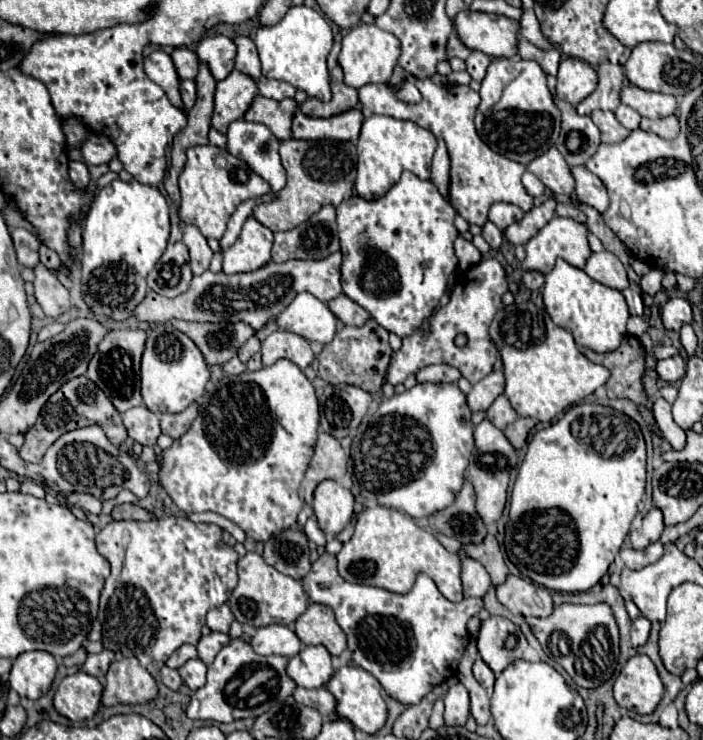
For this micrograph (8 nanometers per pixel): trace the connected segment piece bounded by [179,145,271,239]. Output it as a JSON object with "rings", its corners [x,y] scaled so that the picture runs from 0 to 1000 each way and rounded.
{"rings":[[[303,196],[272,199],[266,204],[266,223],[255,239],[255,253],[257,253],[255,291],[260,301],[280,304],[292,320],[303,320],[303,323],[312,323],[320,315],[323,299],[340,274],[360,266],[371,266],[385,258],[385,250],[377,242],[371,242],[349,218],[326,207],[320,207],[323,223],[309,226],[306,212],[312,207],[317,207],[317,201]]]}

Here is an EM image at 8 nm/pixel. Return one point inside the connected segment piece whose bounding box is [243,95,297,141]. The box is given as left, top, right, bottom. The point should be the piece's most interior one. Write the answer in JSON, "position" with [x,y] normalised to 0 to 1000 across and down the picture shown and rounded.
{"position":[393,155]}

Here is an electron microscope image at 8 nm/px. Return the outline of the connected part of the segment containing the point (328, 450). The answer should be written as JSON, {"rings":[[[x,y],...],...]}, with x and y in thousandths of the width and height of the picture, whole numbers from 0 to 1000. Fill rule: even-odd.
{"rings":[[[454,582],[454,596],[451,596],[451,604],[448,604],[448,615],[445,615],[445,620],[440,626],[440,634],[434,639],[434,647],[428,653],[431,674],[437,680],[442,680],[448,658],[462,647],[482,650],[494,639],[494,628],[496,628],[496,618],[485,607],[482,596],[474,588],[462,585],[462,582]]]}

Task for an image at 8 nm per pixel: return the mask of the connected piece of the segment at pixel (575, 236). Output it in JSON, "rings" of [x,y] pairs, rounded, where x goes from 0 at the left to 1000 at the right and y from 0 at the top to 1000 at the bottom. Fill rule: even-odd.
{"rings":[[[789,291],[772,309],[767,309],[767,315],[761,320],[752,323],[752,328],[747,331],[747,353],[744,353],[744,366],[767,366],[767,369],[781,369],[787,364],[787,355],[792,347],[804,350],[809,358],[829,364],[832,353],[841,345],[838,336],[838,326],[835,326],[835,307],[818,296],[809,293],[795,293]]]}

